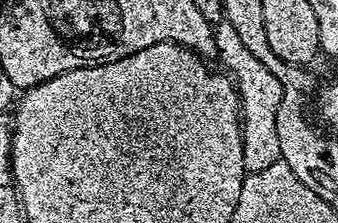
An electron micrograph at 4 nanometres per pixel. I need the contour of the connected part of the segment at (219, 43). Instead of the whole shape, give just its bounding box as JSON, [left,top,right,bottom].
[213,23,284,173]

